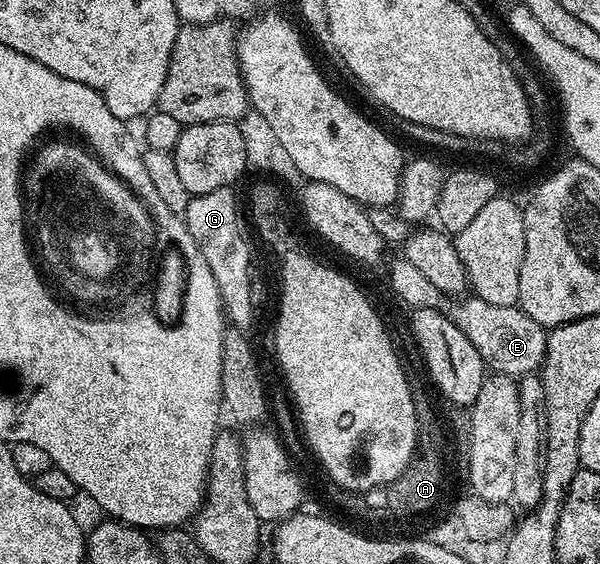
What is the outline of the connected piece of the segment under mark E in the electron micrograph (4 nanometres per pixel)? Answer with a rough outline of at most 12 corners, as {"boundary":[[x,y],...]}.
{"boundary":[[463,296],[447,317],[488,371],[536,373],[548,331],[518,305]]}

